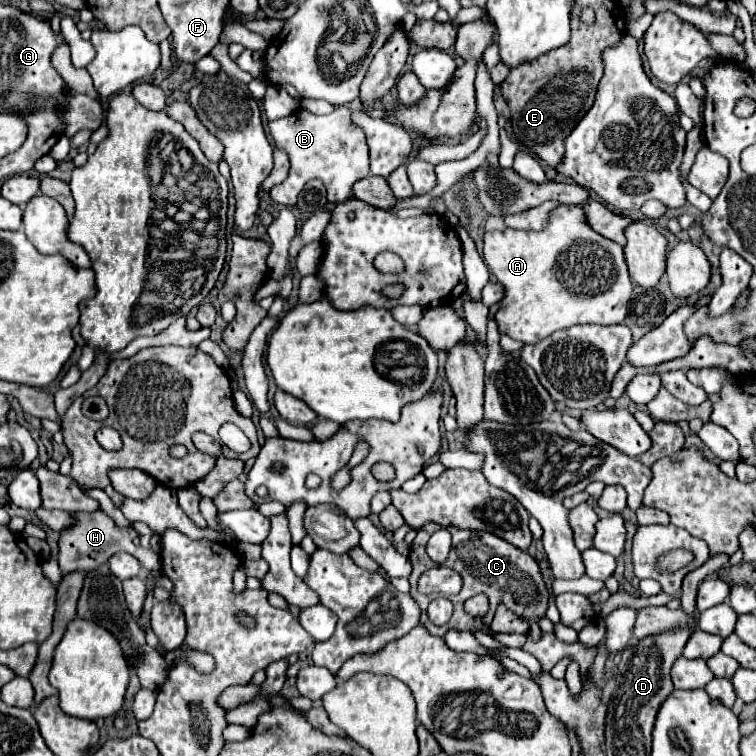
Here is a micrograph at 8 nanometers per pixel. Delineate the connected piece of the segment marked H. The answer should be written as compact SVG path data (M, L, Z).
M76 513L74 517L78 517L78 525L74 525L74 529L66 529L66 533L60 535L60 553L58 553L58 565L62 575L74 573L74 571L90 571L96 569L98 565L102 565L102 561L108 561L114 553L118 551L126 551L132 553L144 569L160 569L160 557L158 553L154 553L152 549L142 549L136 547L132 543L132 539L138 537L138 533L134 531L132 525L128 527L118 527L114 523L114 519L110 519L108 515L88 515L88 513Z

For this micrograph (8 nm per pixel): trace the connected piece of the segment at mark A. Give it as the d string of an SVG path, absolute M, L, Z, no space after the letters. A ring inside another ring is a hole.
M578 205L556 207L542 231L518 231L510 227L486 231L484 261L506 289L506 297L496 313L500 333L508 333L520 343L538 343L554 331L578 323L622 325L628 317L628 301L634 287L622 245L596 233ZM574 243L578 245L578 293L564 289L558 273L558 255Z

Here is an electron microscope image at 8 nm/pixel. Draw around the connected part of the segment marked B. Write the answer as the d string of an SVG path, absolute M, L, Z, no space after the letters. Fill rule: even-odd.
M338 107L330 115L312 115L306 109L298 109L288 117L272 121L268 127L272 129L276 147L284 149L292 163L286 181L270 189L272 201L280 205L296 205L298 193L310 179L320 179L324 183L330 203L346 201L352 197L352 185L370 173L366 135L360 127L354 127L350 121L350 109L346 107Z

